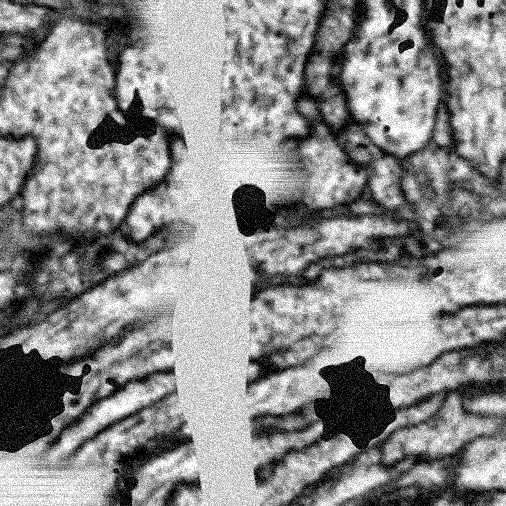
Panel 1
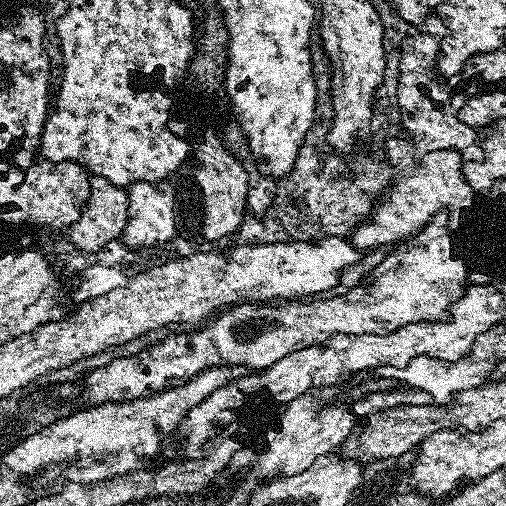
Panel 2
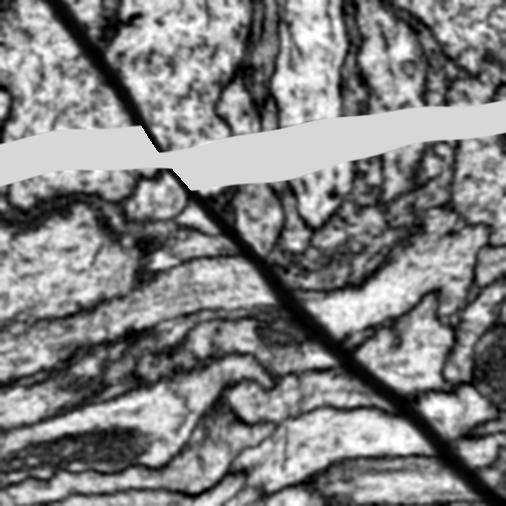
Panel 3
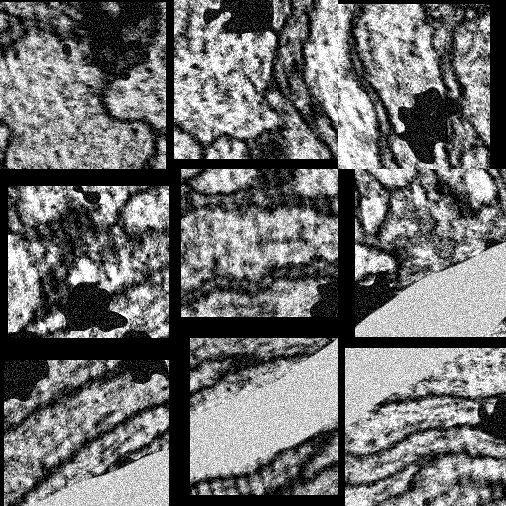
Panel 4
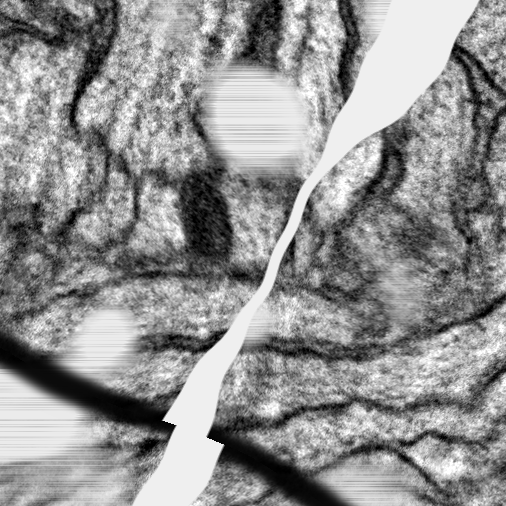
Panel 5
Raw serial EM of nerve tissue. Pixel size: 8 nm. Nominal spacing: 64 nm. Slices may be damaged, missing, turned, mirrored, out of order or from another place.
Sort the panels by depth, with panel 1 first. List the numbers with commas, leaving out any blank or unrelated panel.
1, 4, 5, 2, 3

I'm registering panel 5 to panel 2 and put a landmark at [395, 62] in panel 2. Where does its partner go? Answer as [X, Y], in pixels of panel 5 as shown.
[484, 137]

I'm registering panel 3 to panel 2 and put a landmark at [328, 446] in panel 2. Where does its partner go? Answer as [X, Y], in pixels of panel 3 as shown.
[285, 484]

